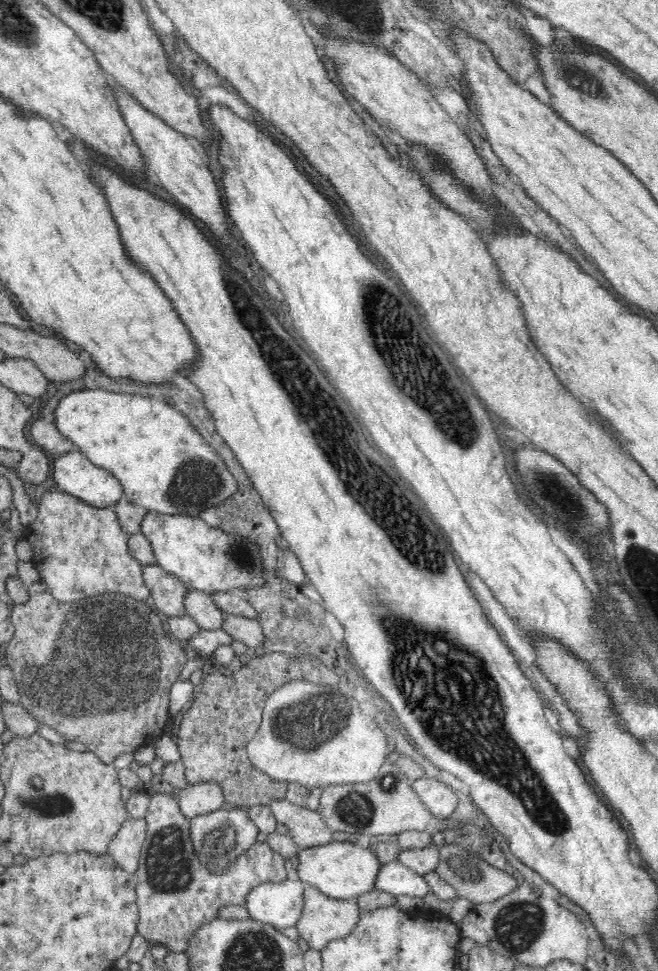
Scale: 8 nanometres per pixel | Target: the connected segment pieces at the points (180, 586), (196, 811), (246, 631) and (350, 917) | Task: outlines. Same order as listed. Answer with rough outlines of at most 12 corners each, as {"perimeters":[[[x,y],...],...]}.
{"perimeters":[[[160,566],[142,567],[141,579],[160,612],[187,615],[188,589]],[[215,782],[188,784],[174,792],[188,819],[221,808]],[[224,613],[221,629],[258,650],[265,639],[260,623]],[[313,886],[295,927],[322,950],[357,925],[357,899],[335,899]]]}

